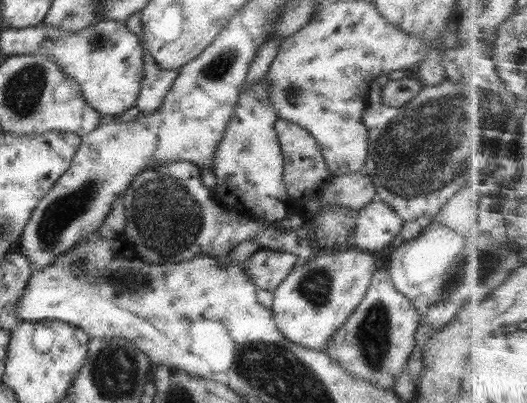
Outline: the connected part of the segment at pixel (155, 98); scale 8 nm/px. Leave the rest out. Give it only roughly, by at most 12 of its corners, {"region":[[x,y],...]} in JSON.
{"region":[[148,53],[133,112],[162,107],[179,69],[162,69]]}

